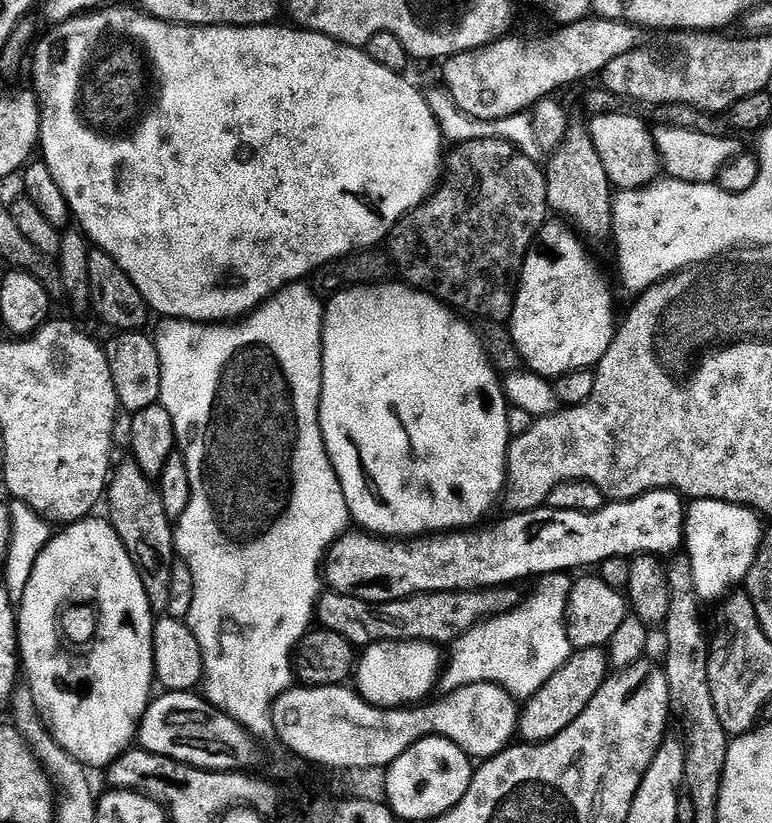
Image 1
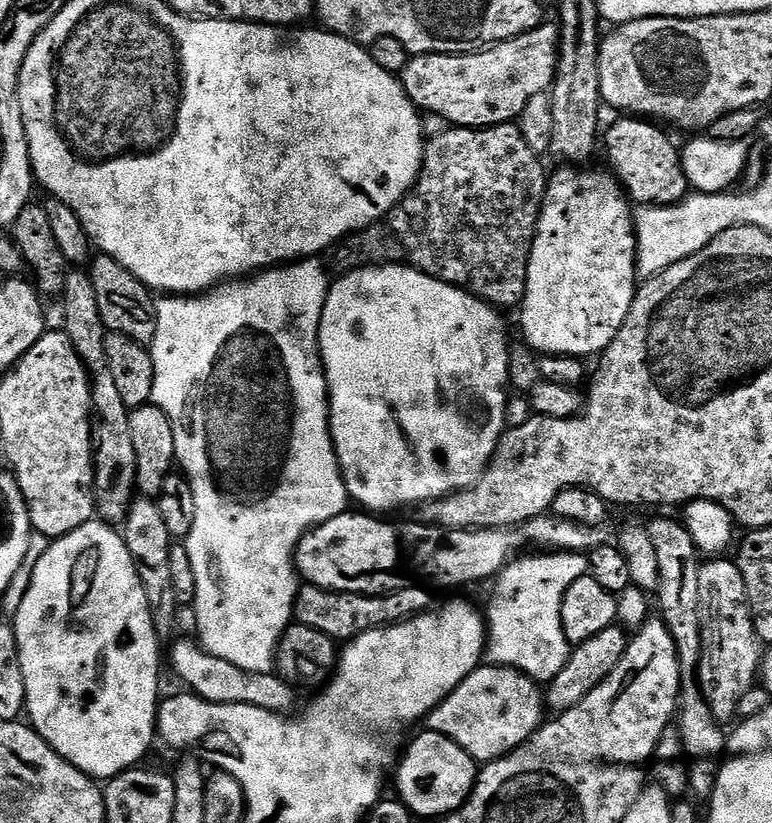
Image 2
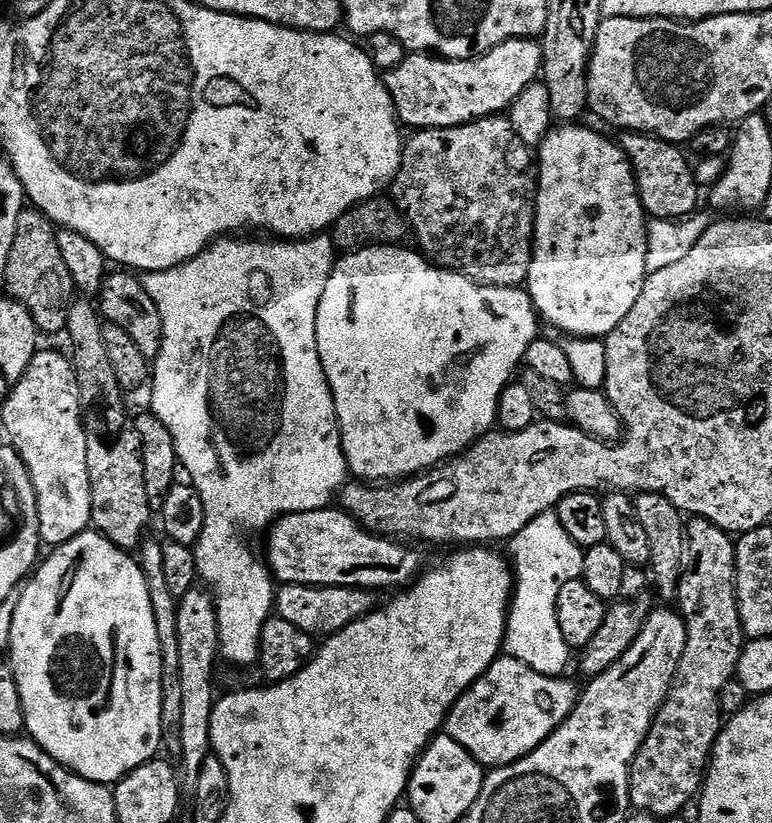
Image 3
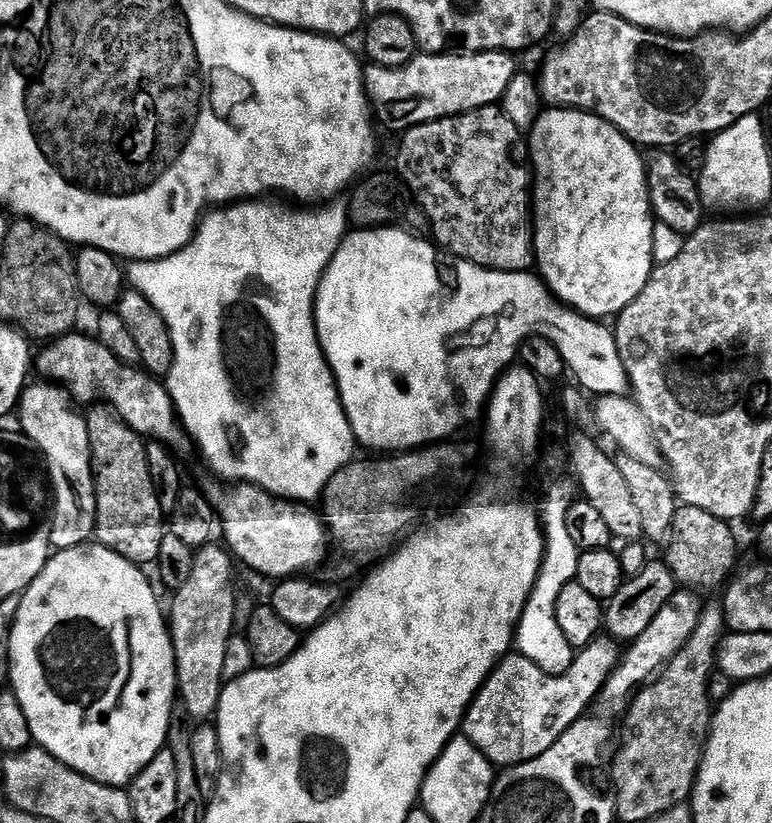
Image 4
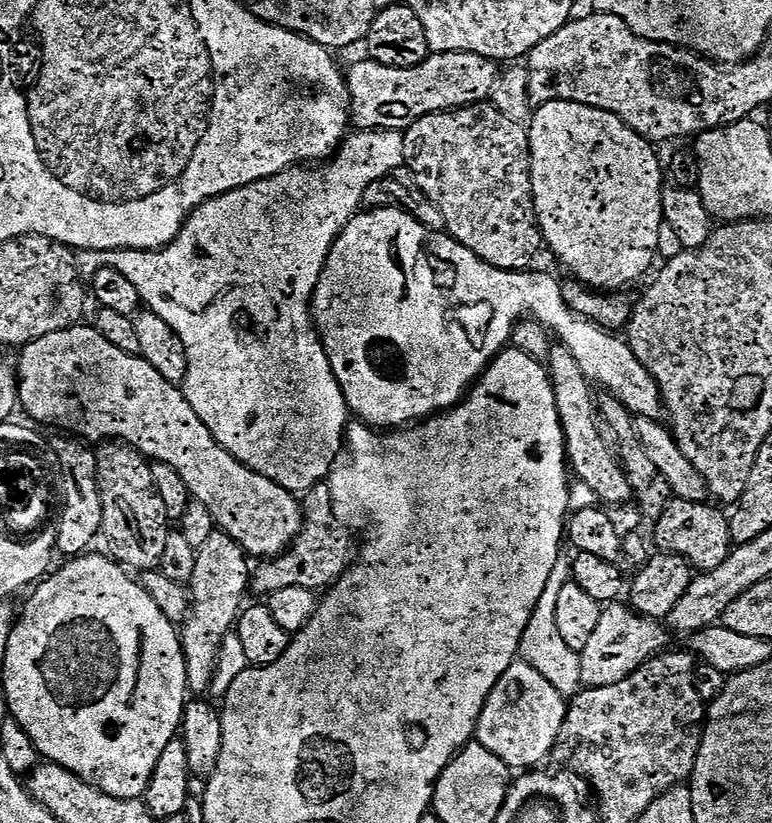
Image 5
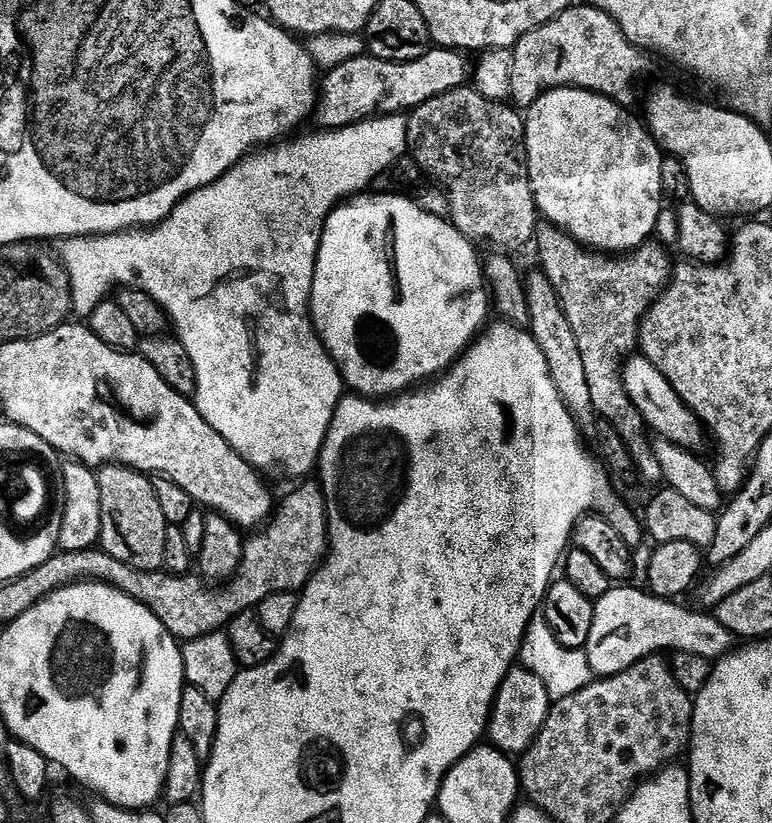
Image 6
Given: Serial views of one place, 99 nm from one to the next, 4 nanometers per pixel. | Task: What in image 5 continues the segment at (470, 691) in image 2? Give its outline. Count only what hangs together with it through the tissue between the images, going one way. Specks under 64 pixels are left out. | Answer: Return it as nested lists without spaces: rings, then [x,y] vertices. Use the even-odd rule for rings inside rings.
[[[613,602],[603,609],[598,618],[598,626],[590,642],[580,652],[582,662],[582,685],[584,688],[614,686],[622,682],[634,670],[641,668],[652,659],[656,648],[657,621],[650,616],[642,616],[627,603]],[[656,648],[656,649],[655,649]],[[517,662],[509,666],[506,674],[502,674],[502,678],[498,678],[494,690],[490,690],[490,698],[486,698],[486,706],[482,706],[482,714],[478,718],[474,740],[475,743],[486,746],[486,750],[490,750],[490,754],[502,758],[502,762],[506,762],[509,769],[532,770],[543,765],[540,763],[551,752],[553,755],[560,738],[562,722],[567,713],[566,697],[558,694],[558,690],[554,690],[554,686],[550,686],[550,682],[546,682],[546,678],[542,678],[542,674],[538,674],[538,670],[534,670],[534,666]]]

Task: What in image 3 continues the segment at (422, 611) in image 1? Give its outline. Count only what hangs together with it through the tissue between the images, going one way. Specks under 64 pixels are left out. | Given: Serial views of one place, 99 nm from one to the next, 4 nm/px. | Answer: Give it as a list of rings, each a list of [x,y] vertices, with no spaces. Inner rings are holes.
[[[280,584],[276,590],[275,615],[298,626],[313,638],[327,638],[376,611],[377,593],[366,588],[317,588],[314,584]]]

